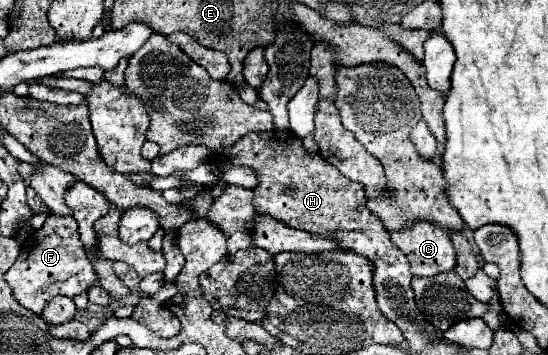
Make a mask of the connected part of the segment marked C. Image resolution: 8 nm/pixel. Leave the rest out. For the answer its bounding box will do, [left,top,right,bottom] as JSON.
[391,222,455,276]

